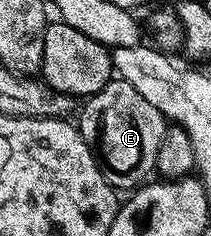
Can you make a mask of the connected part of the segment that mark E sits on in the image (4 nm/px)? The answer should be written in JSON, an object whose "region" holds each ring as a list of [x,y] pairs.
{"region":[[[119,77],[113,78],[85,103],[88,104],[85,107],[83,104],[78,115],[80,136],[88,142],[88,151],[100,158],[98,165],[106,181],[117,189],[139,188],[155,172],[158,149],[164,140],[164,114],[154,109],[134,85]]]}

